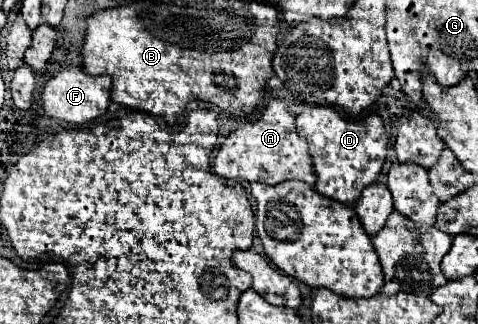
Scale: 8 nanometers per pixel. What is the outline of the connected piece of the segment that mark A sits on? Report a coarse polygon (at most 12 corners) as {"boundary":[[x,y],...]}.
{"boundary":[[282,100],[234,130],[214,174],[268,186],[316,182]]}

